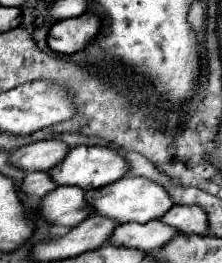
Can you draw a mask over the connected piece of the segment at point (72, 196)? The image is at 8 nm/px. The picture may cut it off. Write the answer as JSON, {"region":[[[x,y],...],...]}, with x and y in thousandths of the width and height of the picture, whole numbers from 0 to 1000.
{"region":[[[261,707],[189,760],[180,814],[243,852],[333,867],[351,844],[387,837],[414,814],[414,791],[387,776],[387,738],[369,715]]]}

